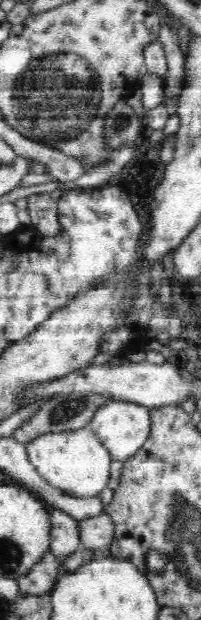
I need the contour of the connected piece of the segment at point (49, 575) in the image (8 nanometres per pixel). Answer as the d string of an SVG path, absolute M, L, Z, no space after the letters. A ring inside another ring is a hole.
M49 553L47 559L37 566L31 575L18 580L19 590L21 593L27 592L33 595L49 595L57 582L57 576L59 576L59 563Z

